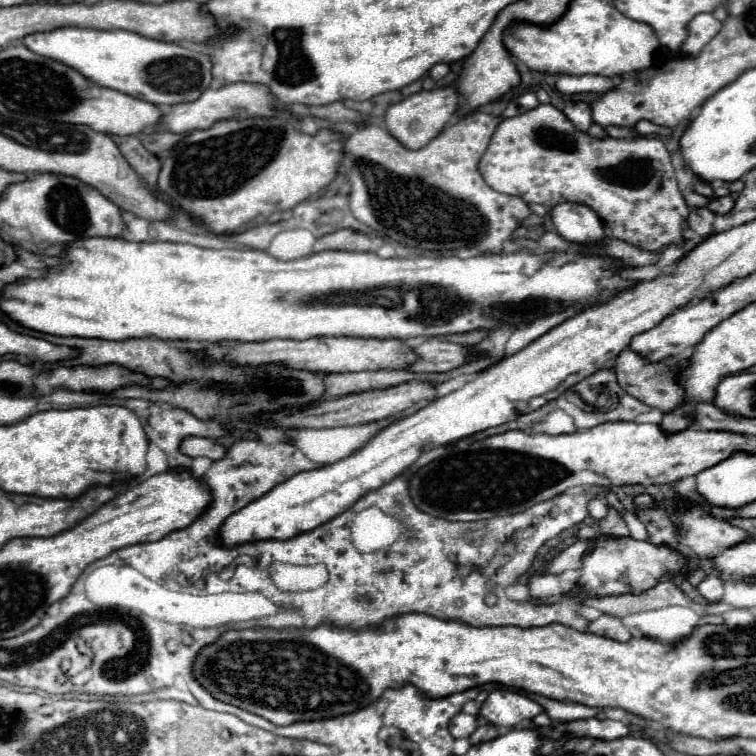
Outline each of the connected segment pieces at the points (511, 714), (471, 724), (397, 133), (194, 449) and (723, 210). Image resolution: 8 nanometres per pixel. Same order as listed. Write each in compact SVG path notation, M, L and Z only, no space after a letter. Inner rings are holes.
M496 689L488 695L480 709L480 717L486 719L492 725L506 725L506 727L516 727L522 721L530 721L536 715L540 715L544 709L528 699L522 693L508 691L508 689Z
M458 713L452 717L450 721L450 733L460 739L460 737L470 737L474 733L474 729L478 727L478 719L474 715L466 715L466 713Z
M438 87L432 91L414 93L396 105L390 105L384 115L384 123L386 123L388 133L396 141L400 141L410 151L416 151L416 149L422 149L424 145L428 145L428 141L432 141L432 137L436 137L436 133L440 133L440 129L446 127L446 123L456 113L456 109L458 109L456 89L454 87Z
M188 437L182 441L180 451L188 457L210 457L212 461L220 461L226 455L226 447L214 439L204 437Z
M716 197L708 203L708 209L712 209L714 213L720 213L720 215L726 215L730 213L734 207L734 199L732 197Z

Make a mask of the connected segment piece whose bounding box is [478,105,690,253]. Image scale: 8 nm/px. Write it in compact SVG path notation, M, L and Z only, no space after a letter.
M538 105L536 109L512 119L504 119L498 125L486 153L480 159L478 171L494 191L522 197L526 203L554 207L558 203L570 201L588 205L602 219L602 225L606 227L606 235L610 239L614 237L626 241L644 251L658 253L670 245L680 245L684 241L684 227L690 209L678 191L670 153L660 139L594 139L588 133L580 133L556 107Z

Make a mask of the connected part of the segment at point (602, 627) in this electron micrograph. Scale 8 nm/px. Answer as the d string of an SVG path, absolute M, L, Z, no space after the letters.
M600 615L592 623L588 623L588 631L594 635L616 639L616 641L628 641L632 637L630 631L622 625L622 621L612 615Z

